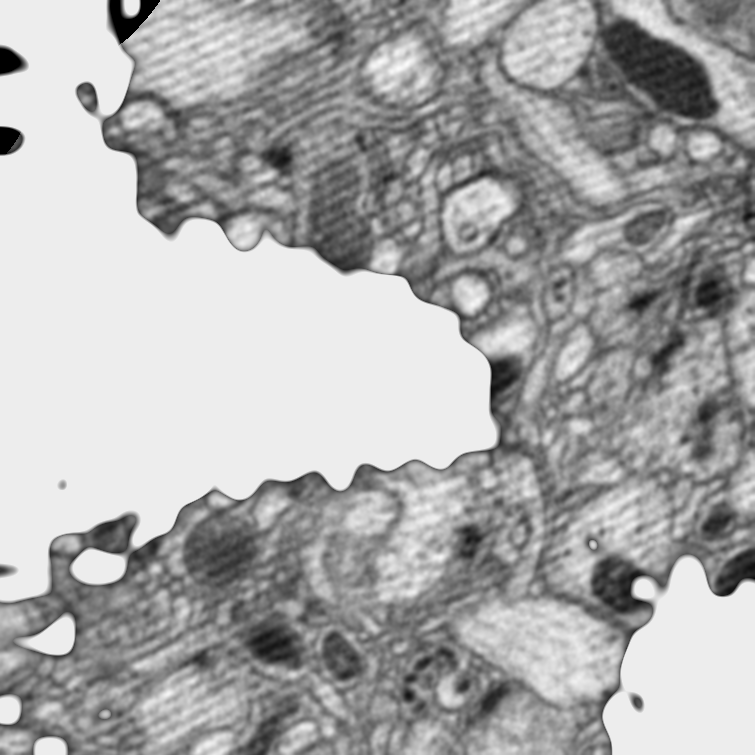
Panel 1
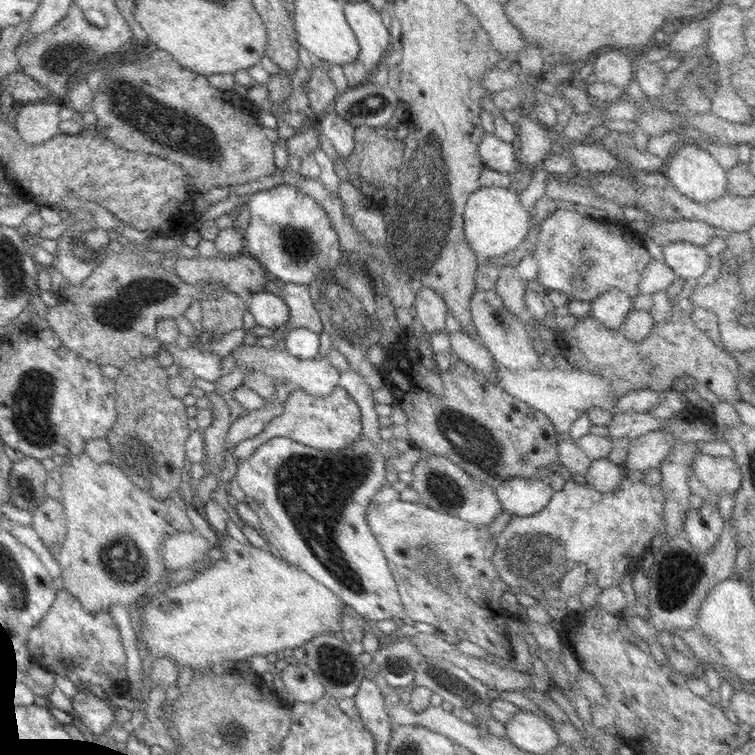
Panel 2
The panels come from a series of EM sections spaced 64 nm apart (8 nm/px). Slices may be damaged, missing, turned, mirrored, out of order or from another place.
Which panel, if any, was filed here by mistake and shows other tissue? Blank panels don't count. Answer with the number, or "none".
none

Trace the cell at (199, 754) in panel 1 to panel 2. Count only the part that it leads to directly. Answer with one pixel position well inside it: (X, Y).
(530, 733)

